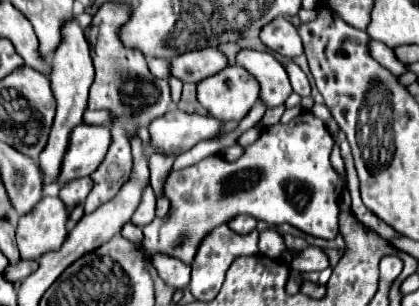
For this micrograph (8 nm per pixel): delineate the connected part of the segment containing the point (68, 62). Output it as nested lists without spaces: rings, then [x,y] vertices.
[[[71,21],[71,25],[67,25],[67,29],[63,29],[63,33],[67,33],[67,41],[63,41],[63,45],[59,45],[59,49],[53,53],[51,75],[49,75],[51,89],[53,89],[53,95],[57,99],[57,115],[55,115],[55,121],[51,127],[49,143],[43,149],[43,153],[39,155],[39,167],[43,173],[45,187],[57,183],[57,179],[59,179],[63,157],[65,157],[65,151],[69,145],[69,135],[71,135],[73,127],[83,123],[83,113],[87,109],[87,93],[89,93],[89,87],[93,83],[93,77],[95,77],[93,61],[89,55],[89,45],[87,45],[77,21]]]

